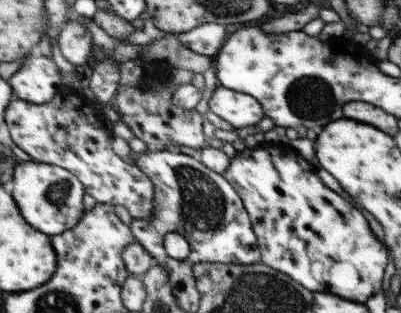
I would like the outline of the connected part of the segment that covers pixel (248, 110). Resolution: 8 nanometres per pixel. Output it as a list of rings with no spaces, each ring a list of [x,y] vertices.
[[[217,84],[207,101],[208,110],[233,128],[249,127],[265,117],[262,105],[254,96],[234,92]]]

